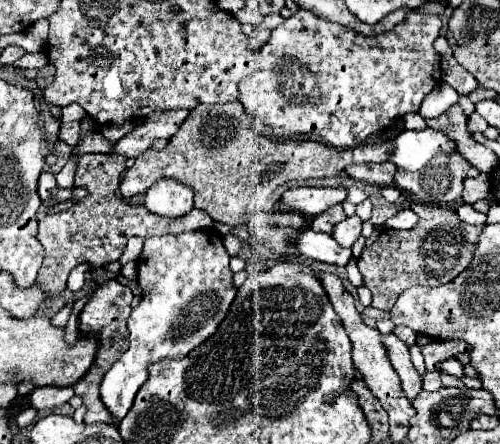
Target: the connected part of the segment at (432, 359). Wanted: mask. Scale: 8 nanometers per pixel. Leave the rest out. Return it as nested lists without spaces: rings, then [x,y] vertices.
[[[434,340],[426,346],[422,346],[422,356],[424,356],[424,362],[426,362],[426,370],[428,372],[434,372],[434,370],[440,370],[440,362],[444,358],[450,358],[458,352],[464,352],[468,348],[464,348],[464,342],[458,342],[458,340],[448,340],[448,342],[440,342],[440,340]]]

